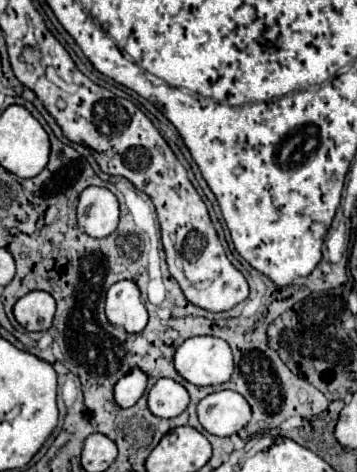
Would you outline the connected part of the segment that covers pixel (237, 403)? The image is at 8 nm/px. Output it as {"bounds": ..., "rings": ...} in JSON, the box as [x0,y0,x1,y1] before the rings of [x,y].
{"bounds":[198,390,252,436],"rings":[[[220,390],[204,396],[198,404],[200,424],[214,436],[232,436],[242,430],[252,416],[246,398],[234,390]]]}

